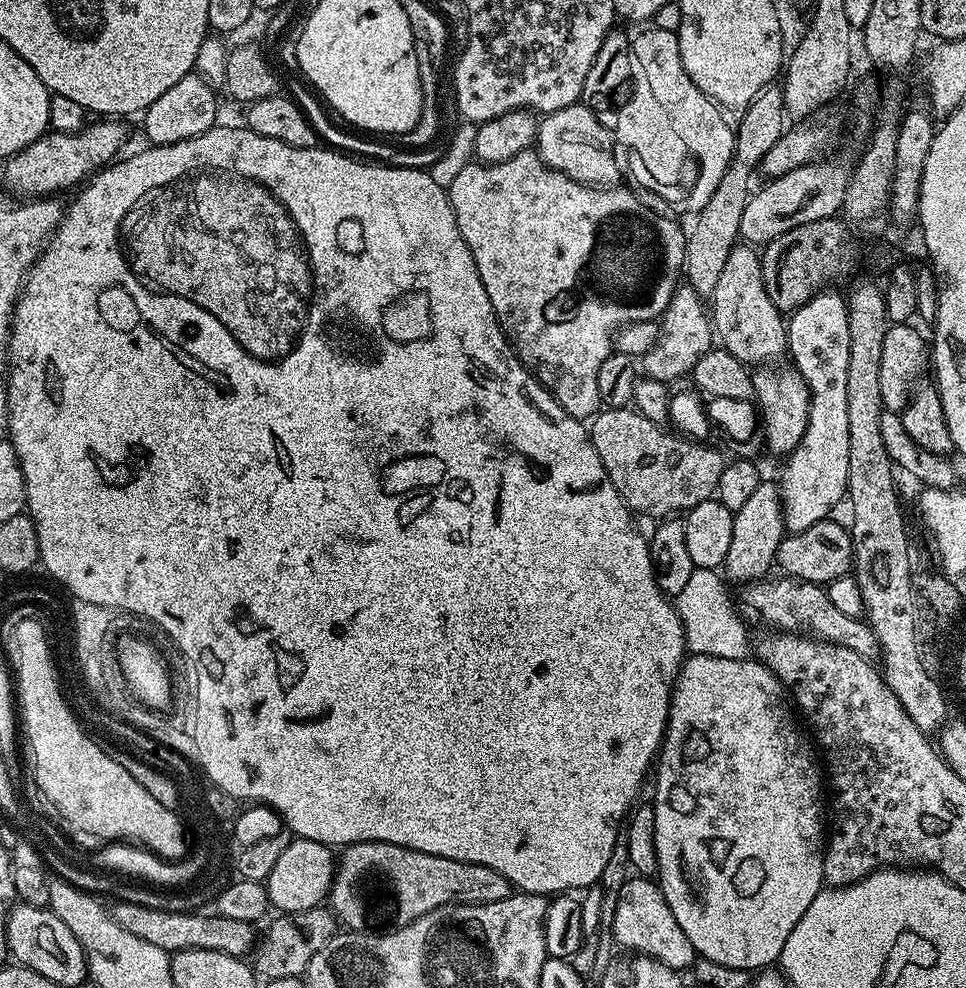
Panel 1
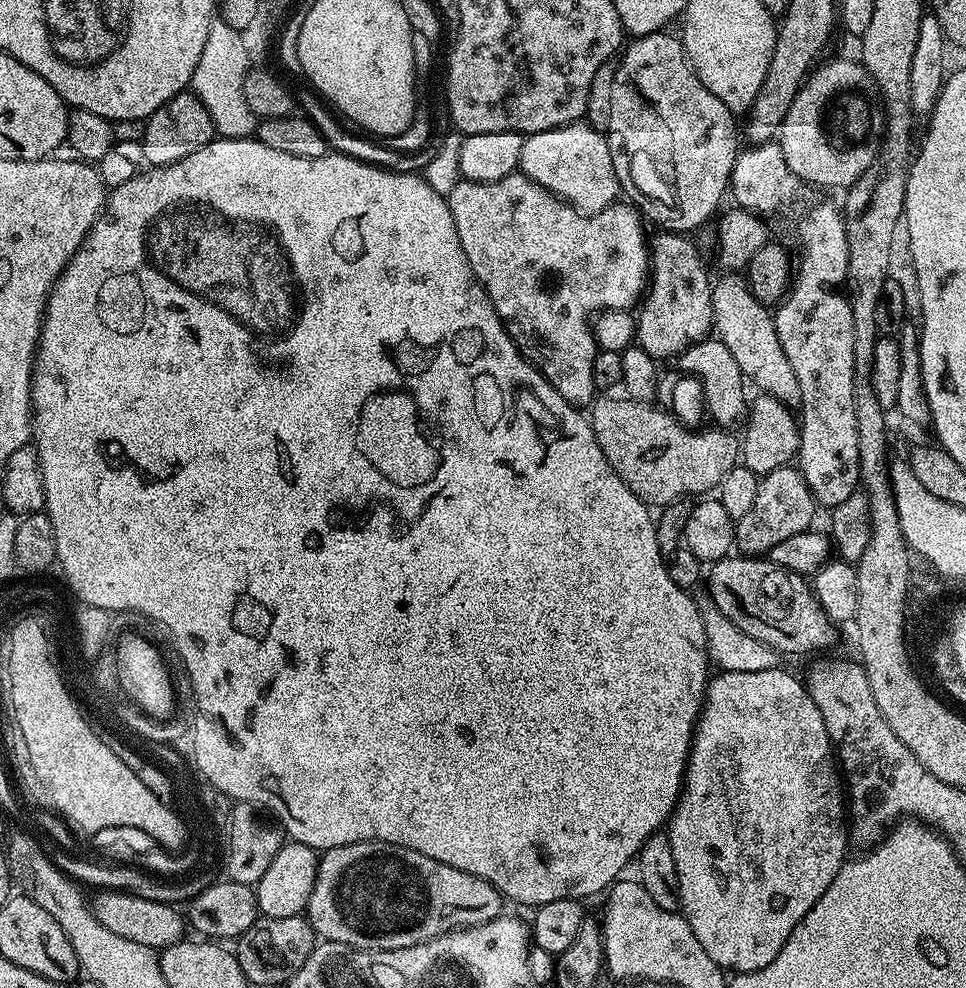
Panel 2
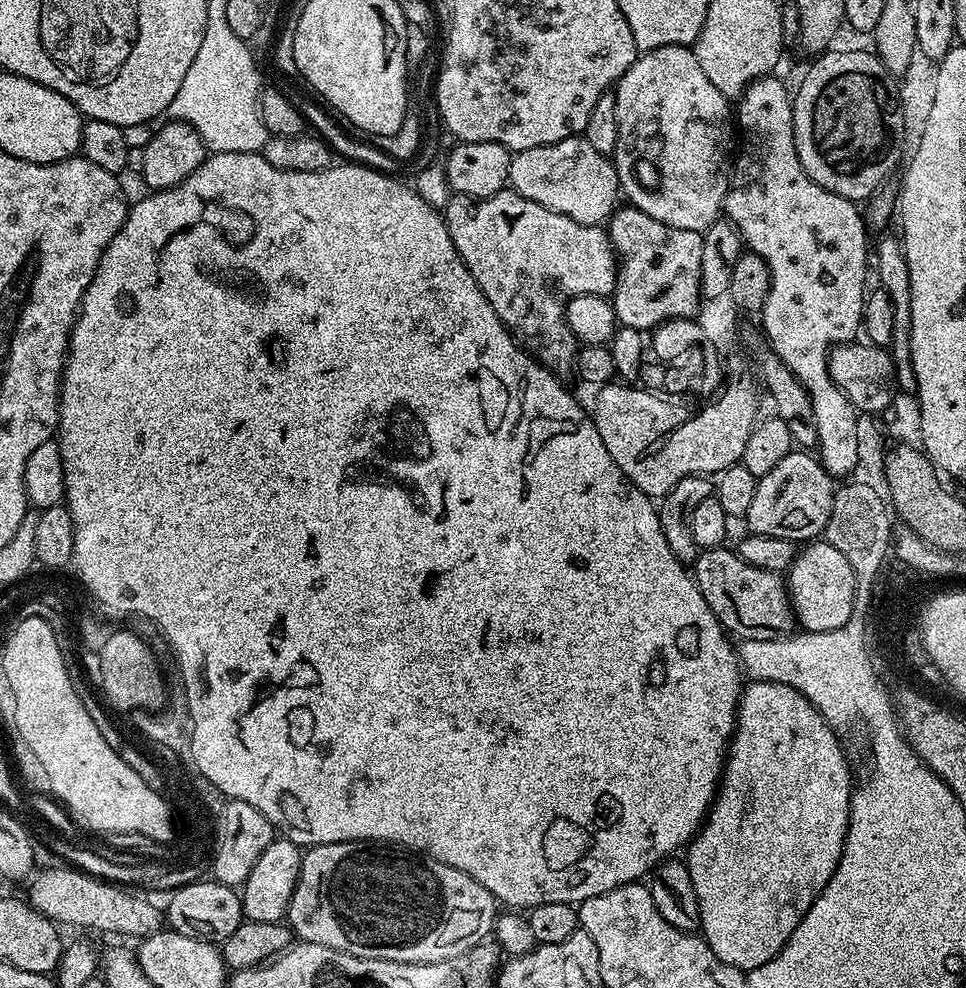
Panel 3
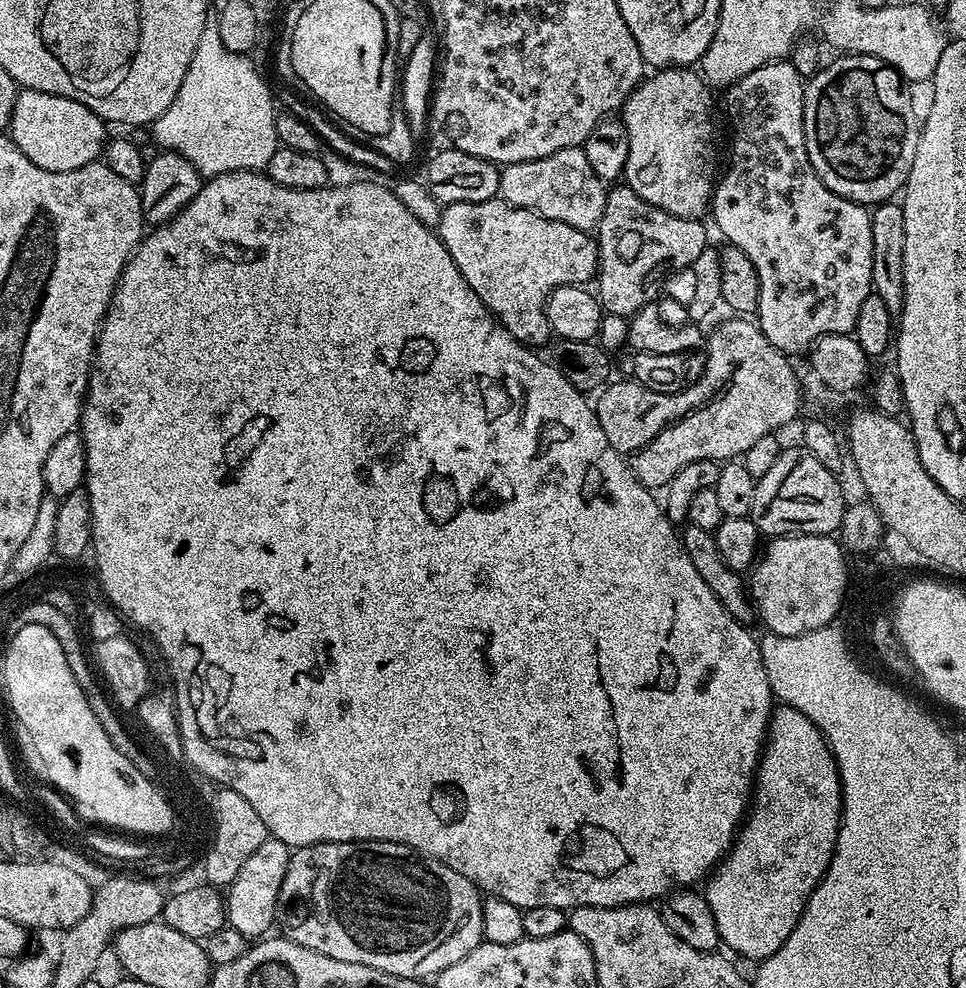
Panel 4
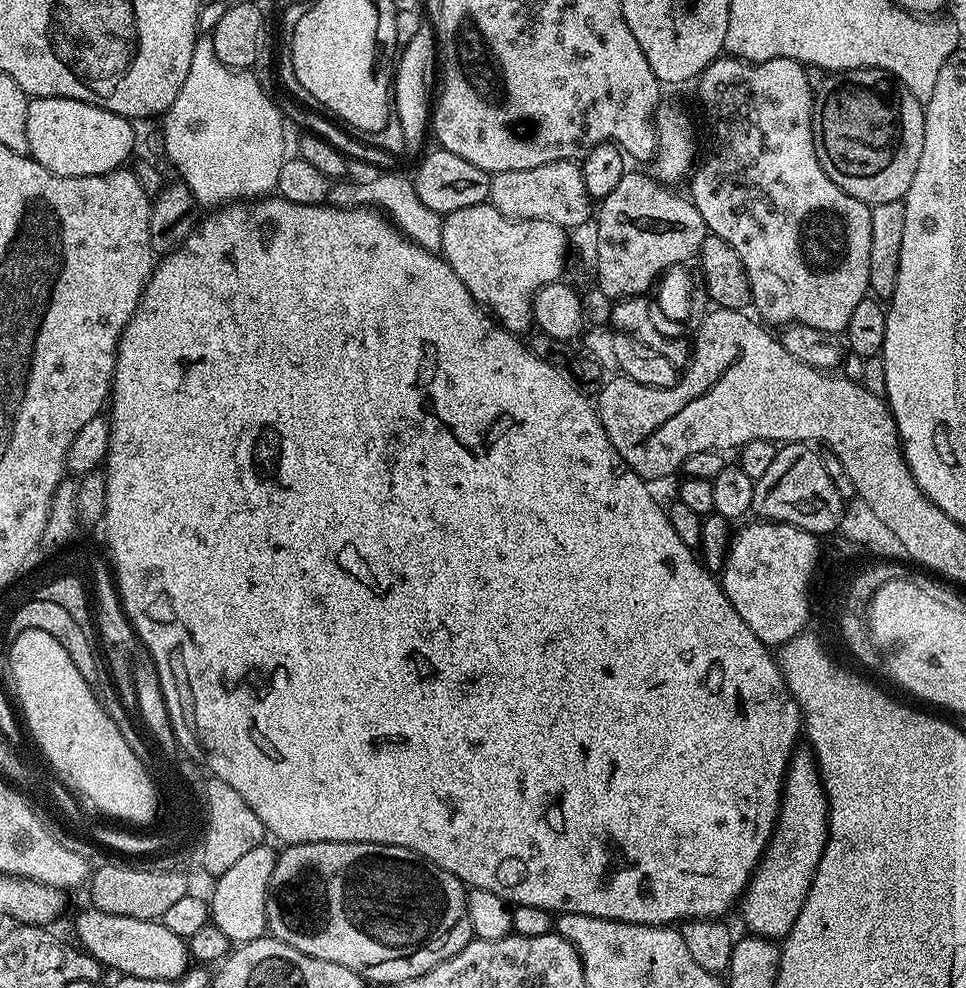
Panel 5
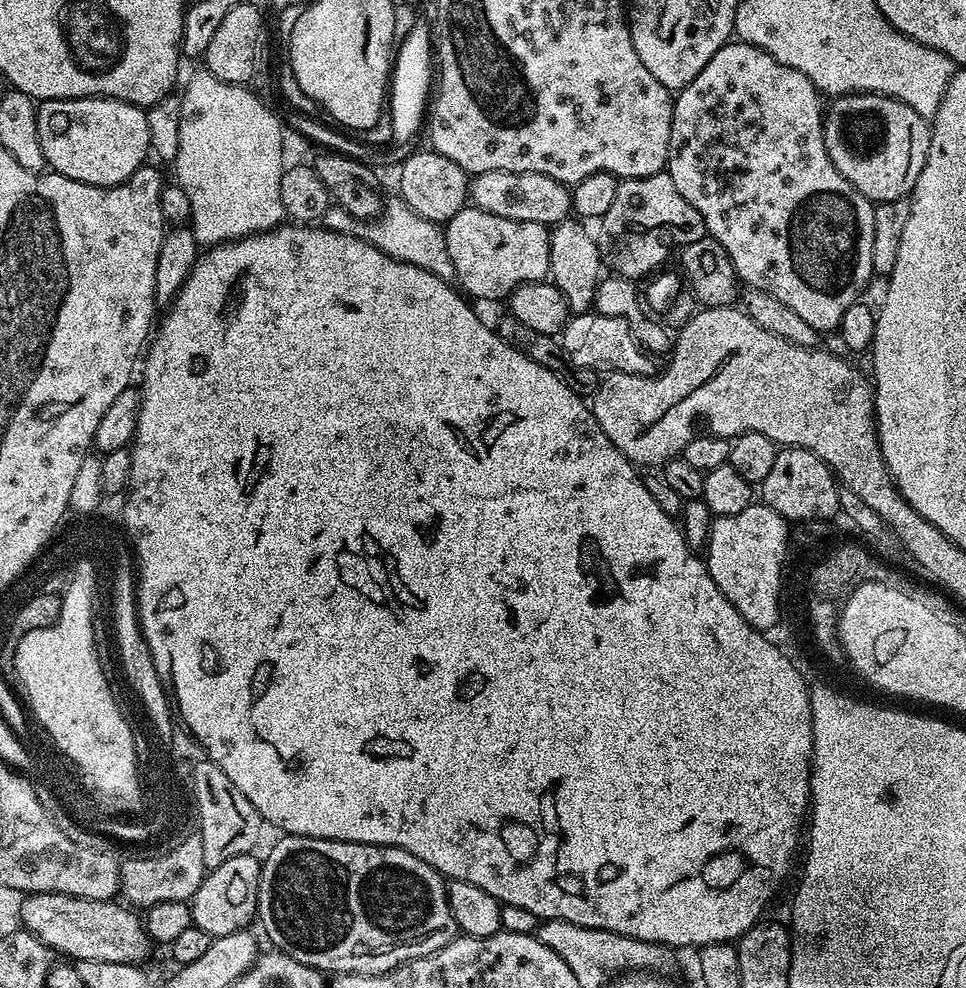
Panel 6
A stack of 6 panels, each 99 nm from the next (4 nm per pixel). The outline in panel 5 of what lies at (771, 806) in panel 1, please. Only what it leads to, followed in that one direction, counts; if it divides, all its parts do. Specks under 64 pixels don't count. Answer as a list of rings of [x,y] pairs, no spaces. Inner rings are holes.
[[[793,751],[784,776],[784,794],[780,798],[780,816],[776,831],[756,867],[752,881],[738,901],[738,913],[744,919],[749,933],[764,936],[767,940],[783,941],[790,934],[806,894],[812,885],[818,862],[828,841],[828,799],[824,783],[820,781],[820,768],[811,751]]]

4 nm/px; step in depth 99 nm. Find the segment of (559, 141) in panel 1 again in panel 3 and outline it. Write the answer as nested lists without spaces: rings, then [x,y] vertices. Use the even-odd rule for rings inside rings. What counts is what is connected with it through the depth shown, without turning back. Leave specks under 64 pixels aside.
[[[583,134],[571,136],[570,138],[562,138],[562,142],[554,142],[550,146],[534,146],[530,150],[522,150],[513,155],[512,161],[510,162],[510,170],[508,171],[508,184],[510,185],[511,191],[522,194],[522,198],[530,198],[530,202],[538,202],[538,206],[546,206],[546,210],[550,210],[554,214],[562,214],[566,218],[570,218],[579,224],[603,225],[605,221],[611,217],[612,213],[616,211],[618,207],[618,201],[616,201],[616,199],[620,200],[622,193],[620,189],[619,174],[616,172],[616,165],[607,155],[604,157],[602,153],[603,151],[601,151],[600,148],[590,146],[587,136]]]

